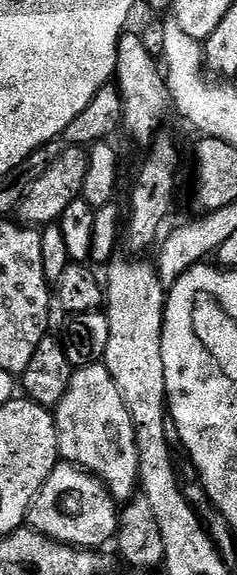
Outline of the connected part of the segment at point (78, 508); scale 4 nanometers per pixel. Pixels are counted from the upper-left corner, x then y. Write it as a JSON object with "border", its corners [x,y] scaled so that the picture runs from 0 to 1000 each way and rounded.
{"border":[[[253,802],[224,814],[207,835],[165,850],[165,859],[122,889],[127,913],[190,932],[291,950],[392,957],[435,953],[451,941],[481,937],[502,925],[511,887],[485,864],[451,850],[451,840],[363,817]]]}

